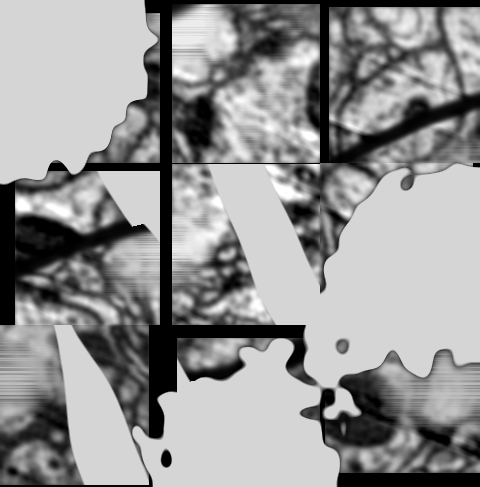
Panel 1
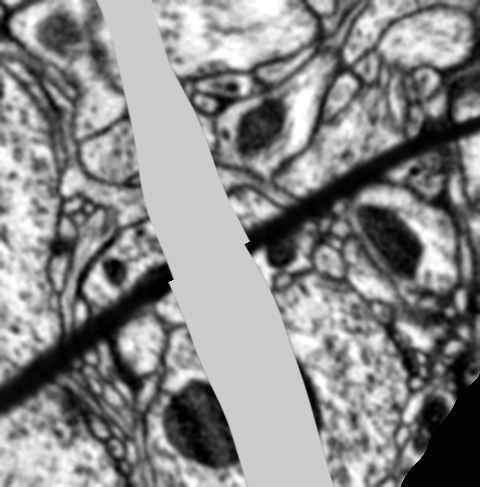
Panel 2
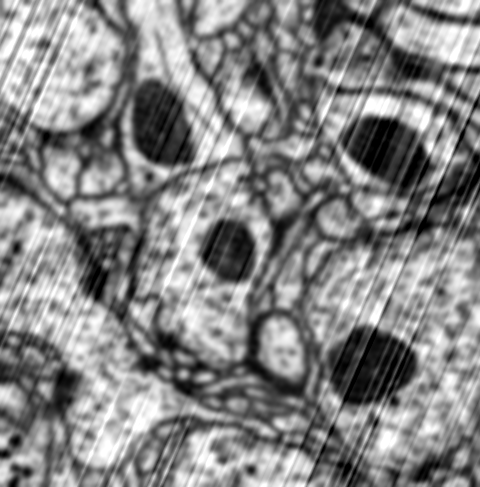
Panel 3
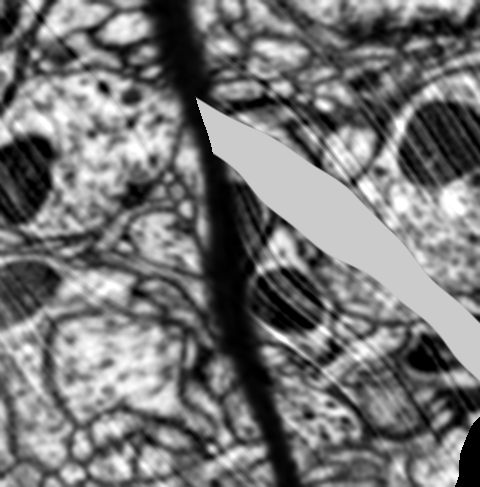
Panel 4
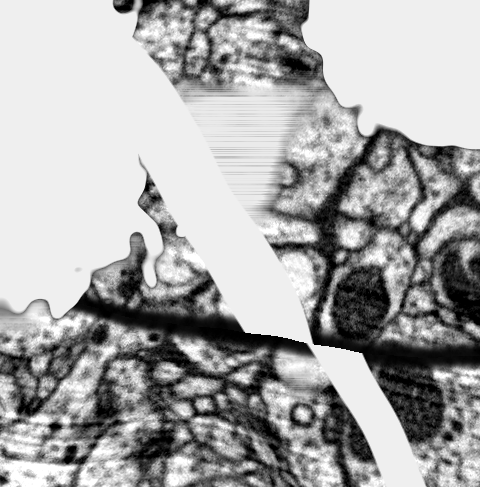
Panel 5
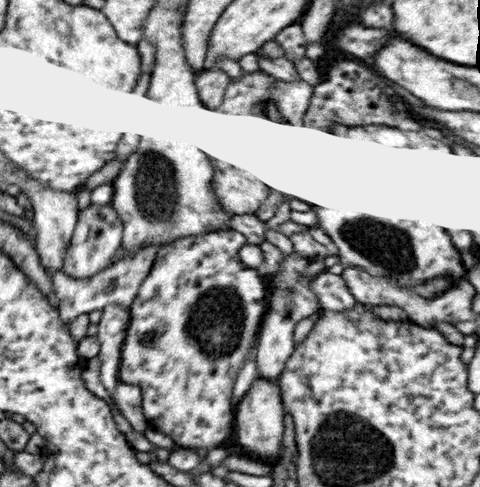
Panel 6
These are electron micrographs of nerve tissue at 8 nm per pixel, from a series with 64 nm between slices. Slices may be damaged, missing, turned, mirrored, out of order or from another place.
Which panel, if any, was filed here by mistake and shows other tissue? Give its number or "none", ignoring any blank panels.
none

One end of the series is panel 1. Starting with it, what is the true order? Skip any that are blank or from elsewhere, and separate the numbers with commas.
1, 3, 6, 2, 4, 5

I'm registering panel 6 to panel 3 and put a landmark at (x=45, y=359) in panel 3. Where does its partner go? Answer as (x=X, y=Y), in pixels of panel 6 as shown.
(x=25, y=435)

